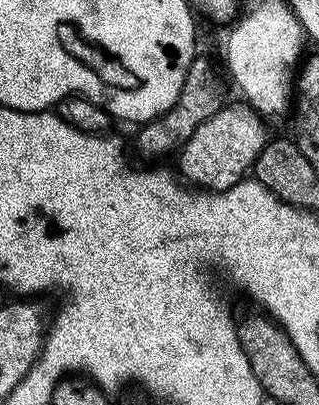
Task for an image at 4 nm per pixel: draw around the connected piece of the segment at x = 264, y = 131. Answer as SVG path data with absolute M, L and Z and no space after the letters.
M229 102L221 107L218 113L214 113L214 117L202 121L202 125L194 129L190 141L186 141L180 148L179 174L193 188L207 192L225 191L240 182L255 168L256 159L267 145L270 132L260 112L249 107L247 102L239 102Z

